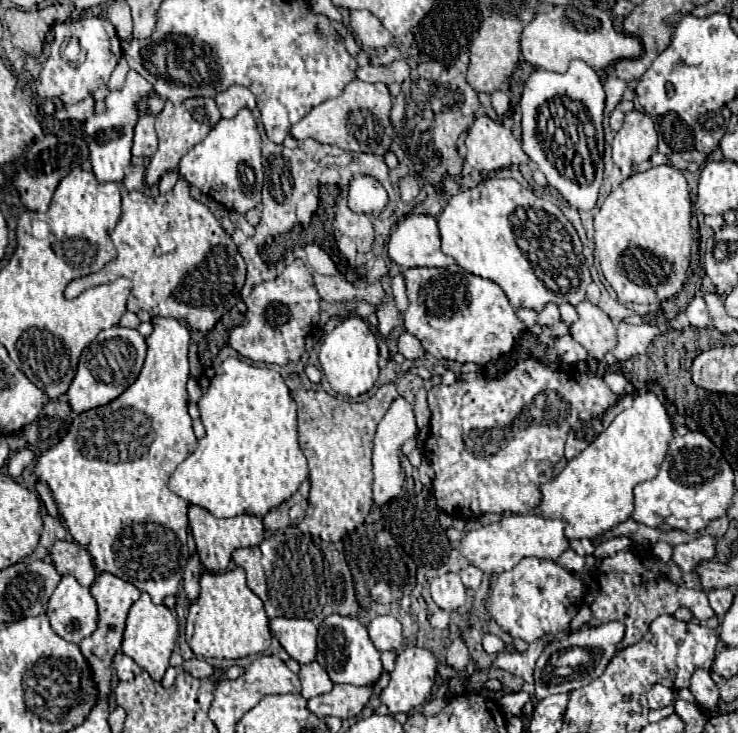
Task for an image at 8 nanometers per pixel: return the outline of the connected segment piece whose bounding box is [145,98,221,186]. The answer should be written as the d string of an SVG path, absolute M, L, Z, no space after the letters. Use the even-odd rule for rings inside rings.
M189 98L179 106L173 106L171 102L167 102L155 122L155 130L159 136L159 148L151 156L151 162L147 166L147 176L145 176L147 186L155 186L163 172L177 170L179 160L187 154L187 150L191 150L195 144L199 144L219 120L221 120L221 114L219 114L219 108L213 98Z

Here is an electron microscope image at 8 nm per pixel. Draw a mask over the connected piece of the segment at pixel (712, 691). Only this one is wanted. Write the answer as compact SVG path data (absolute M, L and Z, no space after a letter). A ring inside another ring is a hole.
M697 670L697 674L693 674L691 678L689 690L695 696L695 702L699 704L699 708L711 712L719 706L719 690L711 680L709 670Z

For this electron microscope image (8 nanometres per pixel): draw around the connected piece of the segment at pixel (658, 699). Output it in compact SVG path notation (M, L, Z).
M655 684L649 694L647 694L647 700L649 700L649 708L651 710L657 710L657 708L663 708L667 704L673 704L675 702L675 696L673 696L673 690L661 686L661 684Z

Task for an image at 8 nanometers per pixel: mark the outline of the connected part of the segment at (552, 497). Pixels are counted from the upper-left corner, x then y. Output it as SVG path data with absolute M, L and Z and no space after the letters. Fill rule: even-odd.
M653 392L638 393L633 406L623 410L579 456L569 460L555 480L541 486L541 516L565 520L569 540L595 538L629 520L633 514L633 488L657 476L671 438L673 426L665 404Z

